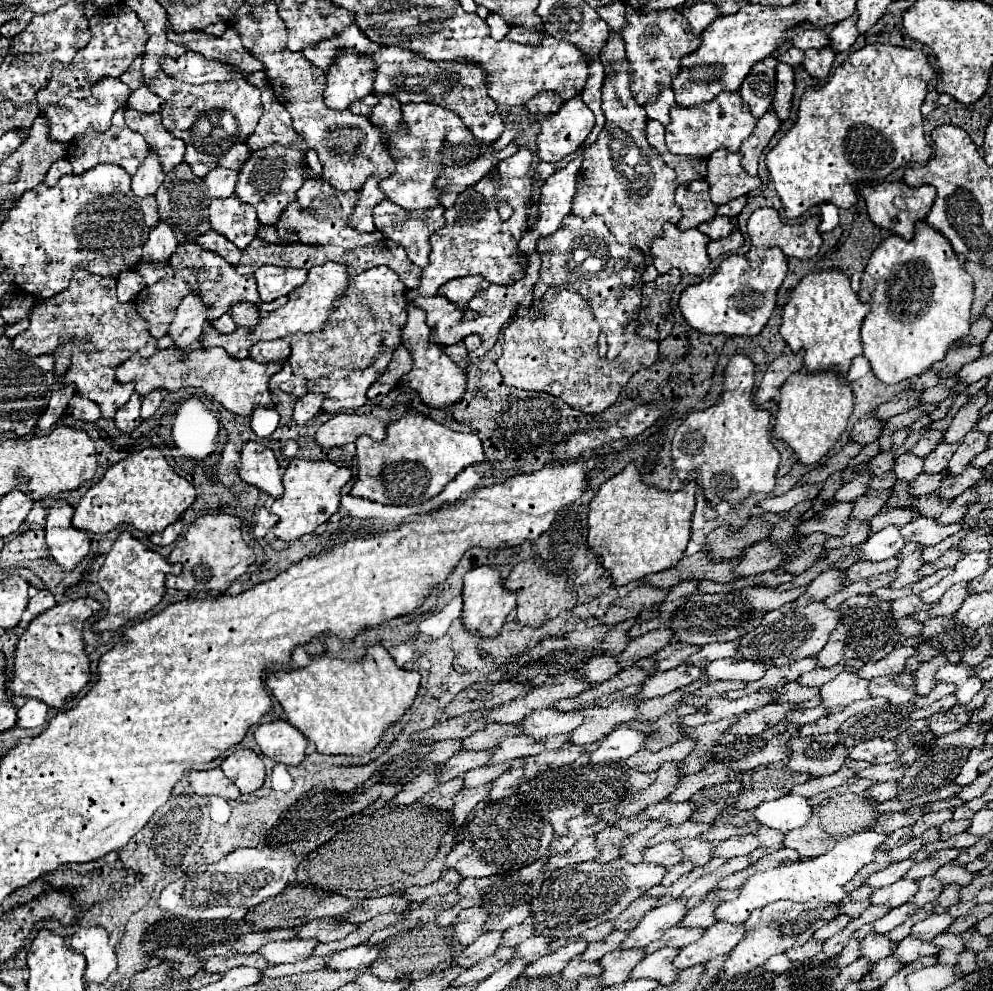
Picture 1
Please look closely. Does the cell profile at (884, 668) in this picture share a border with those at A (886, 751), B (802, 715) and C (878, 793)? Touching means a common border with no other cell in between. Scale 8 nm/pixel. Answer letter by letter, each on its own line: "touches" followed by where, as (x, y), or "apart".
A: apart
B: apart
C: apart

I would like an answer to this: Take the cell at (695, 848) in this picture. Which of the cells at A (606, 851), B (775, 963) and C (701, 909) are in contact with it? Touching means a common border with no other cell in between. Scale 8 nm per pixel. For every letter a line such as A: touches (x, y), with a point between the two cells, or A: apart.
A: apart
B: apart
C: apart

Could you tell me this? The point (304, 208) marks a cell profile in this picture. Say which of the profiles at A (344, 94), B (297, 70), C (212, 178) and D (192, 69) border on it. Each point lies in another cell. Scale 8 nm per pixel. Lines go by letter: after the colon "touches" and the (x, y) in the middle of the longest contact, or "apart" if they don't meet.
A: apart
B: touches (337, 187)
C: apart
D: apart

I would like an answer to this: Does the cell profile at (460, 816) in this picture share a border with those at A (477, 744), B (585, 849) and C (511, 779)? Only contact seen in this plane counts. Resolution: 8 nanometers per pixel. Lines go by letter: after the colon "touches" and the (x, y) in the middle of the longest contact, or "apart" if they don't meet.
A: apart
B: apart
C: touches (489, 790)

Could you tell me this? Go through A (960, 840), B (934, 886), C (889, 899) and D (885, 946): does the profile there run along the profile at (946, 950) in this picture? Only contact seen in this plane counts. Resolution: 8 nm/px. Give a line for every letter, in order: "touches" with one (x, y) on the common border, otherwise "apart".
A: apart
B: apart
C: apart
D: apart

